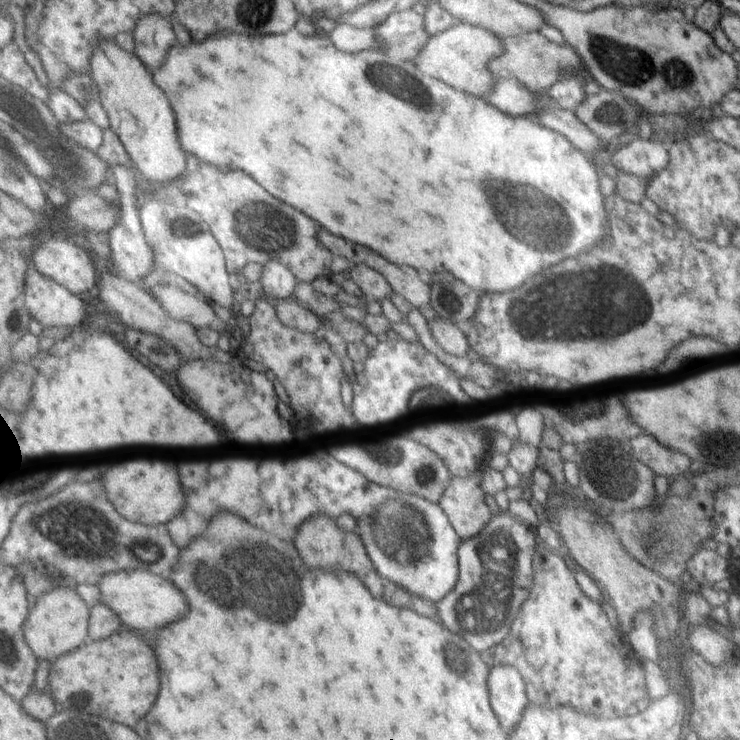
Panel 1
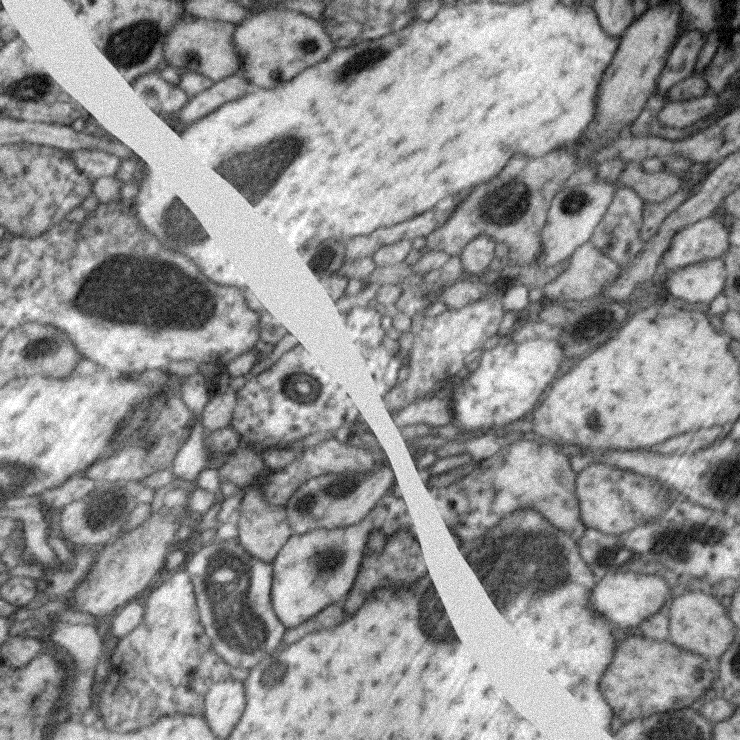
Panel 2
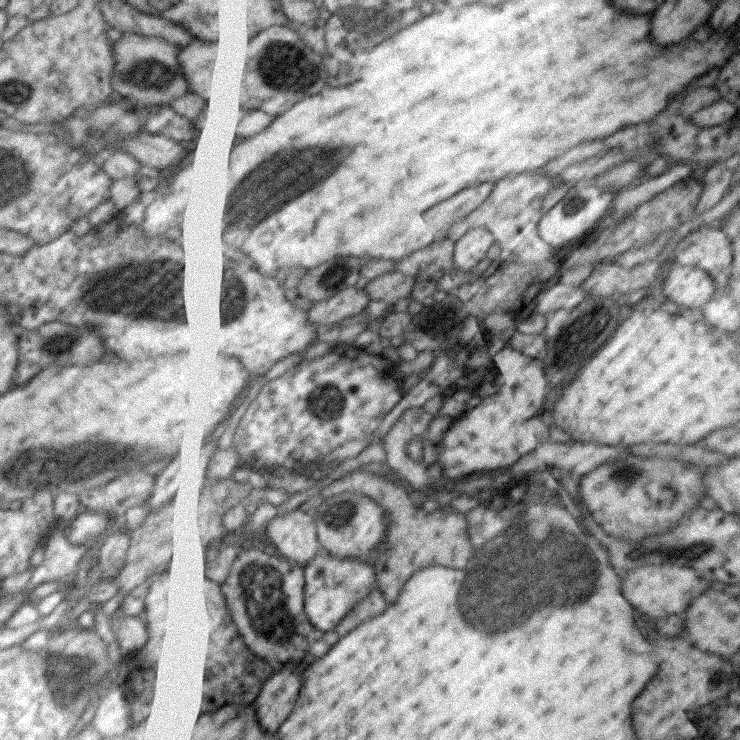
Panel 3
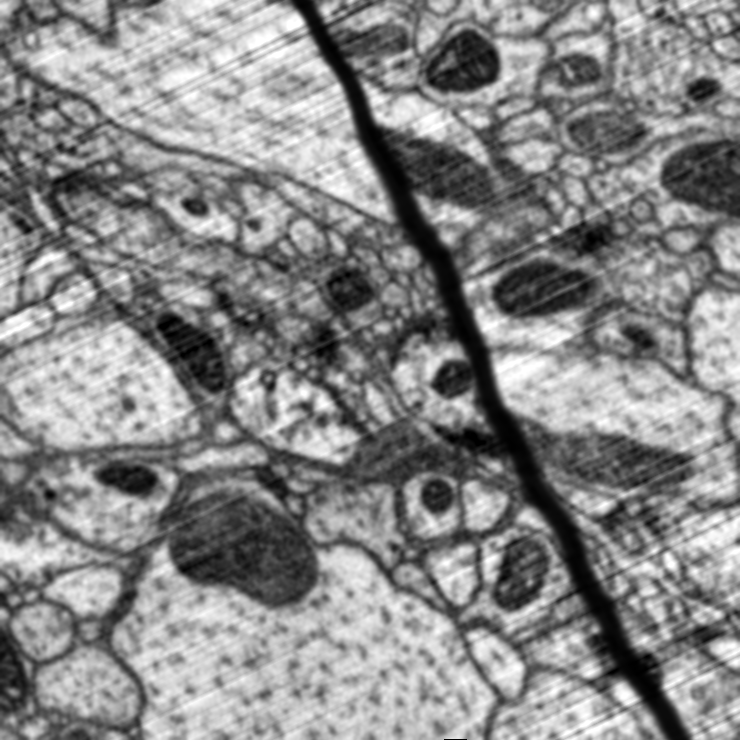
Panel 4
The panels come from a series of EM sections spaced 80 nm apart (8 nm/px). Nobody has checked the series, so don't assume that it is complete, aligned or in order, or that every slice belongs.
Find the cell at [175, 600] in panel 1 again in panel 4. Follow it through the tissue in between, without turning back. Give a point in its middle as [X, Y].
[94, 591]

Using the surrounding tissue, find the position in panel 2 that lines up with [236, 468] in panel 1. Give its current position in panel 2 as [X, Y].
[512, 487]

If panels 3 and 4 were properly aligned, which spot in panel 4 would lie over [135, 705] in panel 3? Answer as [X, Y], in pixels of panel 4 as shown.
[616, 680]

